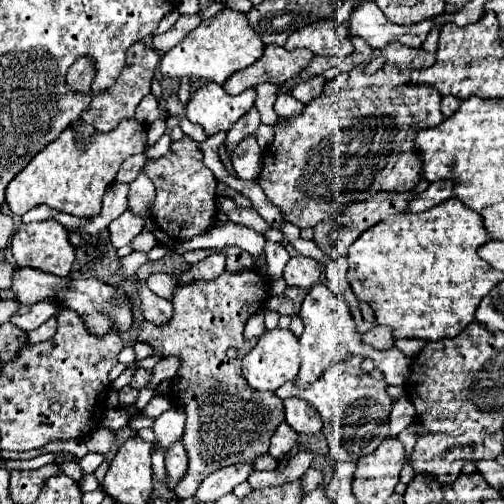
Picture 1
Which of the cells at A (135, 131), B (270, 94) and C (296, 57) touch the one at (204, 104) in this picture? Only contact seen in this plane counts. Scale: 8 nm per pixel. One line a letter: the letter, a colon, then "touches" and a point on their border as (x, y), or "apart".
A: apart
B: touches (255, 95)
C: touches (235, 94)

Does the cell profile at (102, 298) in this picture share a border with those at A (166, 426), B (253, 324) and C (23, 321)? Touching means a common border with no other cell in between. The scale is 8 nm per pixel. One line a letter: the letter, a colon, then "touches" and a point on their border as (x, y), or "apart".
A: apart
B: apart
C: touches (41, 300)

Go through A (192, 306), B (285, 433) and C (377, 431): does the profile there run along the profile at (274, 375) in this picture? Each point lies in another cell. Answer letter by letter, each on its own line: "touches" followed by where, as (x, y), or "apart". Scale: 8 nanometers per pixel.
A: touches (246, 378)
B: apart
C: touches (283, 383)

